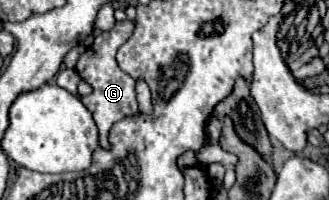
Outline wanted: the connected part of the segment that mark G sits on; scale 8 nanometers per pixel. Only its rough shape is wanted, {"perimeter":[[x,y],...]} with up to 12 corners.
{"perimeter":[[132,20],[98,34],[76,72],[92,86],[92,112],[100,146],[110,128],[138,116],[136,80],[116,64]]}

